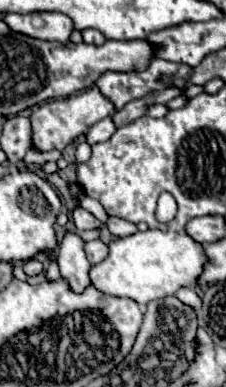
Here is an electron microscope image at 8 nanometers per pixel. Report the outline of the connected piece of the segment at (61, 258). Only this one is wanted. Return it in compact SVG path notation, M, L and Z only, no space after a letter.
M66 234L64 240L58 246L58 254L56 254L56 262L60 266L60 276L68 282L68 286L82 294L88 286L88 270L90 270L90 262L86 260L84 254L84 242L78 238L78 234Z

